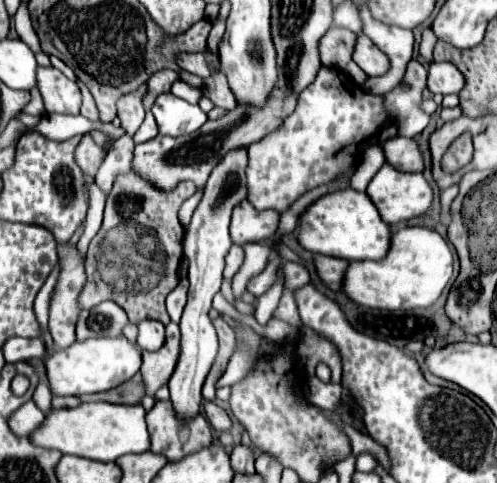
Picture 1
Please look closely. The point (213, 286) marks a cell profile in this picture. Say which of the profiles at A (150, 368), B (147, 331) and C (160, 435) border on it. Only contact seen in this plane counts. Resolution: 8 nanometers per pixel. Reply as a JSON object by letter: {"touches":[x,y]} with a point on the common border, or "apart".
{"A":{"touches":[178,353]},"B":"apart","C":{"touches":[177,414]}}

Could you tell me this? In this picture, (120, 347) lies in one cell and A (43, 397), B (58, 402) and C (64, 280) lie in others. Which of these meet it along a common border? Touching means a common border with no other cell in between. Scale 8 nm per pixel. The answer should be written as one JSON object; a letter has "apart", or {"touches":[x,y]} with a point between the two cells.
{"A":{"touches":[49,388]},"B":{"touches":[65,396]},"C":{"touches":[67,346]}}

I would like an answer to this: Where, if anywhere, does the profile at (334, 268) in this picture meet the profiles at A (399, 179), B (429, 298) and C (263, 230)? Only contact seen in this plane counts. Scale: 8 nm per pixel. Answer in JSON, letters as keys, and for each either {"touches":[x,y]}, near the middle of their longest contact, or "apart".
{"A":"apart","B":{"touches":[344,275]},"C":"apart"}

